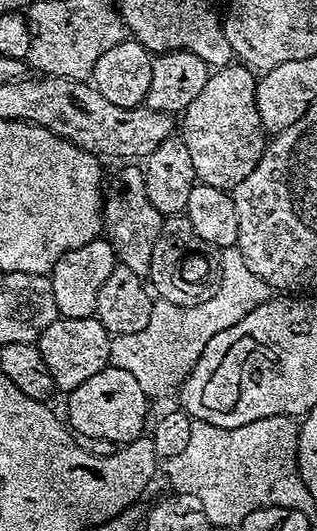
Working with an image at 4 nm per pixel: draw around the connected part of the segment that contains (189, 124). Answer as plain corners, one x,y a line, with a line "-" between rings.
231,62
226,68
213,69
204,90
187,106
180,135
192,157
197,183
232,190
256,170
268,143
256,106
257,89
255,73
241,62

